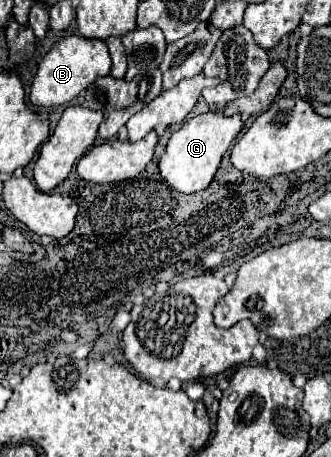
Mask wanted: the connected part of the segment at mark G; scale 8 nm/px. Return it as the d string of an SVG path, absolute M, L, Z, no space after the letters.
M202 113L192 119L188 119L168 141L164 155L158 159L158 173L160 177L170 183L180 193L200 193L204 191L212 179L214 173L222 161L222 155L228 151L230 143L238 137L242 131L242 119L240 115L224 117L222 113Z

